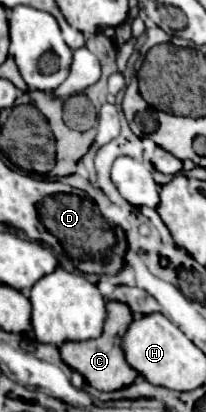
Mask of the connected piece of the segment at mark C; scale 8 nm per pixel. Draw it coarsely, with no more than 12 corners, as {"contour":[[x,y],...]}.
{"contour":[[107,301],[99,339],[63,343],[61,359],[99,391],[131,385],[129,305]]}

